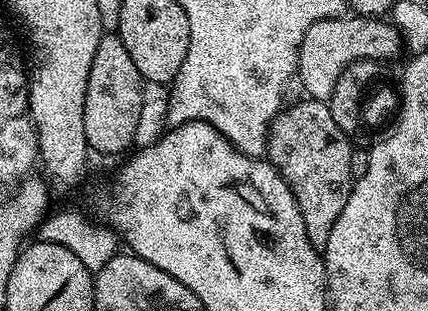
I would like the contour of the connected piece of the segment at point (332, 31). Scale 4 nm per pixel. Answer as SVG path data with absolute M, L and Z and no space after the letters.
M359 16L325 18L312 24L312 28L304 32L304 40L300 40L296 78L297 81L302 81L306 98L329 103L336 88L336 80L340 80L346 66L363 60L394 58L398 53L403 53L403 50L402 34L393 21L383 20L381 17Z

